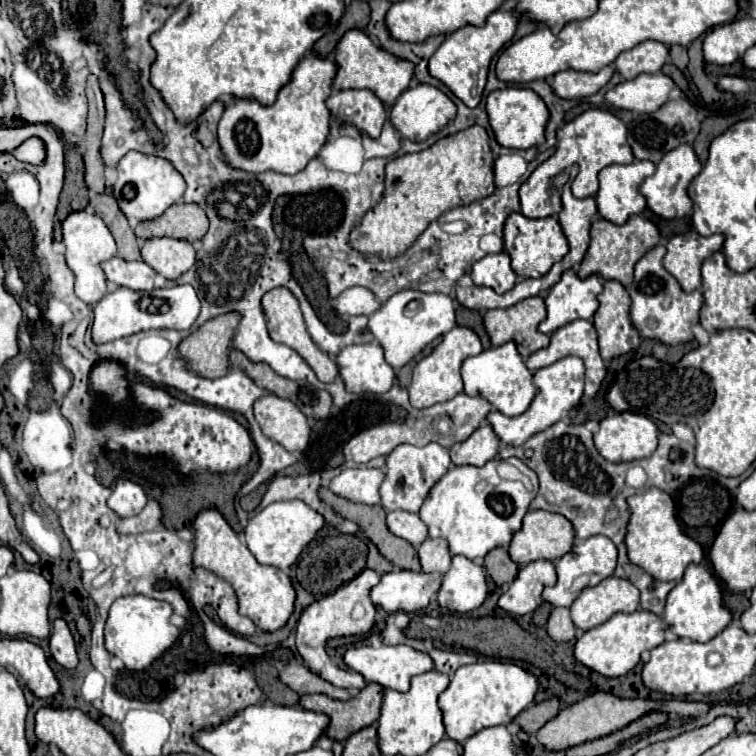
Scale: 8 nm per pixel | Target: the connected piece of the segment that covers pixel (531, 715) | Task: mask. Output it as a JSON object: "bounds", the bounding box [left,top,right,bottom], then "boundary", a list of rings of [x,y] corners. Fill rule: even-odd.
{"bounds":[516,698,560,734],"boundary":[[[550,698],[550,700],[544,700],[540,704],[532,704],[524,712],[520,712],[520,716],[516,718],[516,722],[522,726],[524,732],[536,734],[558,712],[560,712],[560,698]]]}

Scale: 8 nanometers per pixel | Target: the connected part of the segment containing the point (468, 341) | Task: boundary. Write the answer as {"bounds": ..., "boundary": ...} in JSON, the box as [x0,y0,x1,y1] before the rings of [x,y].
{"bounds":[408,326,482,408],"boundary":[[[456,326],[450,332],[446,332],[442,342],[432,350],[432,354],[422,358],[414,368],[412,384],[408,388],[412,406],[414,408],[428,408],[432,404],[452,400],[452,396],[460,394],[464,390],[464,382],[462,382],[462,376],[460,376],[460,366],[466,358],[476,356],[480,352],[482,352],[482,344],[480,344],[480,338],[476,336],[474,330],[464,328],[464,326]]]}

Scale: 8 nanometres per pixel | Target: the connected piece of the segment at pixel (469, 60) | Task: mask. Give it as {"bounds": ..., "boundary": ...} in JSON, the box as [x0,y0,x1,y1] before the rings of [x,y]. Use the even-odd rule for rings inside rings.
{"bounds":[428,10,522,108],"boundary":[[[498,10],[494,14],[488,16],[486,24],[484,26],[472,26],[472,24],[466,24],[462,28],[458,28],[456,32],[450,32],[446,36],[446,40],[440,44],[440,48],[432,54],[430,62],[428,62],[428,70],[434,78],[442,80],[468,108],[476,108],[478,102],[480,102],[480,96],[482,94],[472,94],[472,90],[476,88],[478,92],[484,90],[482,82],[486,80],[486,74],[488,74],[488,68],[490,68],[490,62],[494,58],[494,54],[506,44],[512,40],[516,28],[518,28],[518,22],[520,22],[522,14],[516,12],[516,10]],[[474,76],[478,76],[476,80],[476,86],[474,86]]]}

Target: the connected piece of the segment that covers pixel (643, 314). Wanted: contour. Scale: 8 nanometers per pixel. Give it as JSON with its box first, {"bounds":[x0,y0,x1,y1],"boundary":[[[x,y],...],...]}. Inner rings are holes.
{"bounds":[628,244,704,344],"boundary":[[[658,244],[656,248],[648,250],[640,262],[634,268],[634,282],[628,286],[628,294],[632,298],[630,306],[630,318],[636,330],[646,340],[660,340],[662,344],[684,344],[690,342],[692,336],[692,324],[698,322],[700,308],[704,304],[702,292],[684,292],[678,284],[678,280],[662,266],[662,258],[666,254],[666,248]]]}

